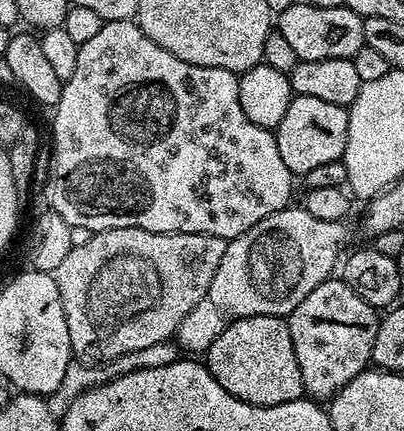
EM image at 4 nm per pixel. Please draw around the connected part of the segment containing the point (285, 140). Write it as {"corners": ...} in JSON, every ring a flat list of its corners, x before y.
{"corners":[[311,95,294,96,291,107,287,107,275,130,283,163,287,163,294,175,304,175,315,171,315,167,323,167,323,163,342,160,348,122,349,110,346,106,327,103,324,99,311,99]]}

